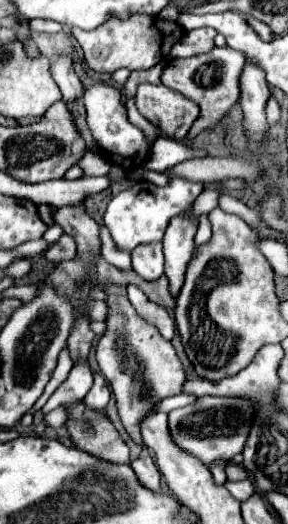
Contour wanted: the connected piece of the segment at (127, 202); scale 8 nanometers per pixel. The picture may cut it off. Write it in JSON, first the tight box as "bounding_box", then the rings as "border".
{"bounding_box":[104,175,204,253],"border":[[[168,175],[168,179],[170,179],[170,183],[166,187],[156,187],[150,181],[136,181],[130,189],[120,191],[118,195],[112,197],[112,201],[108,203],[106,215],[104,215],[104,223],[110,229],[114,245],[120,251],[132,253],[142,243],[162,241],[170,219],[180,215],[184,209],[188,209],[190,203],[204,189],[202,183],[192,183],[192,181],[174,177],[174,175]]]}

